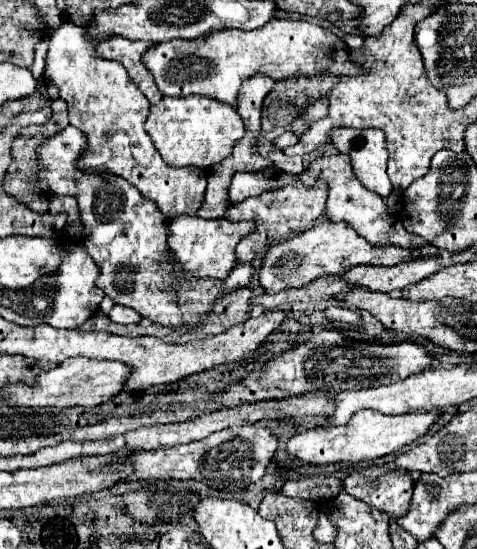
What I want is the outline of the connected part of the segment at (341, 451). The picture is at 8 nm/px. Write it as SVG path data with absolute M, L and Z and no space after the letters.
M361 410L353 414L351 422L333 430L305 430L287 440L289 458L299 458L301 464L359 464L373 462L381 456L401 450L415 438L423 436L437 420L441 410L415 410L401 416L385 416L373 410Z

